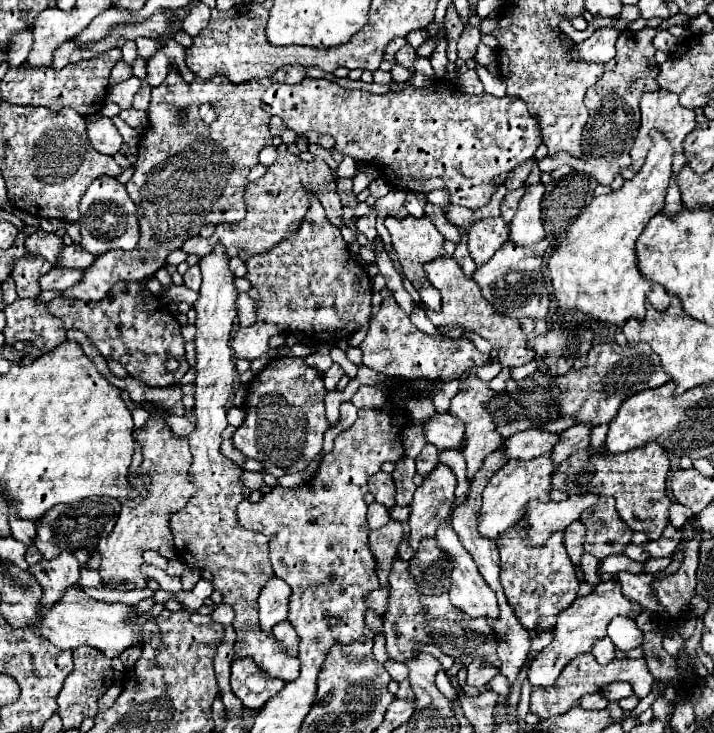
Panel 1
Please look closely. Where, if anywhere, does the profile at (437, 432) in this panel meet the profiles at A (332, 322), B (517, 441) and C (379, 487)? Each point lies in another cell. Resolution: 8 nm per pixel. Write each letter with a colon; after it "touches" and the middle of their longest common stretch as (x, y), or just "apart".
A: apart
B: apart
C: apart

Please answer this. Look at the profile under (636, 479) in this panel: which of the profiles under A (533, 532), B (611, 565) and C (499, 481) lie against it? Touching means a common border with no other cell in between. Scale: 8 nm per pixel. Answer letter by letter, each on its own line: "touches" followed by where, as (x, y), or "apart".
A: touches (586, 493)
B: apart
C: touches (550, 479)

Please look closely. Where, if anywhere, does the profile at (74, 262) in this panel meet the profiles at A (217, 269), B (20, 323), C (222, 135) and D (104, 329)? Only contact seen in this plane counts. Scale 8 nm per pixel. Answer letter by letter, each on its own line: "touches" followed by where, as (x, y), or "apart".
A: apart
B: apart
C: touches (91, 264)
D: apart

